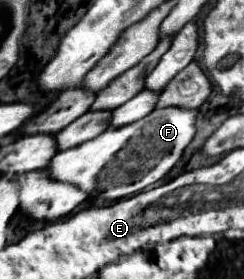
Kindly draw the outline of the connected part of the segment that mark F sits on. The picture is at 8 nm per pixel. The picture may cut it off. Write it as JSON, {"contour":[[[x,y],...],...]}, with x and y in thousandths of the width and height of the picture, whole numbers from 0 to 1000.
{"contour":[[[734,380],[627,394],[561,437],[488,459],[447,459],[381,502],[242,545],[193,602],[209,609],[209,631],[225,645],[324,659],[324,674],[357,674],[357,688],[373,688],[381,703],[422,703],[439,717],[545,703],[586,674],[635,659],[717,602],[758,530],[791,509],[816,466],[816,409],[824,401],[807,387],[775,394]]]}

